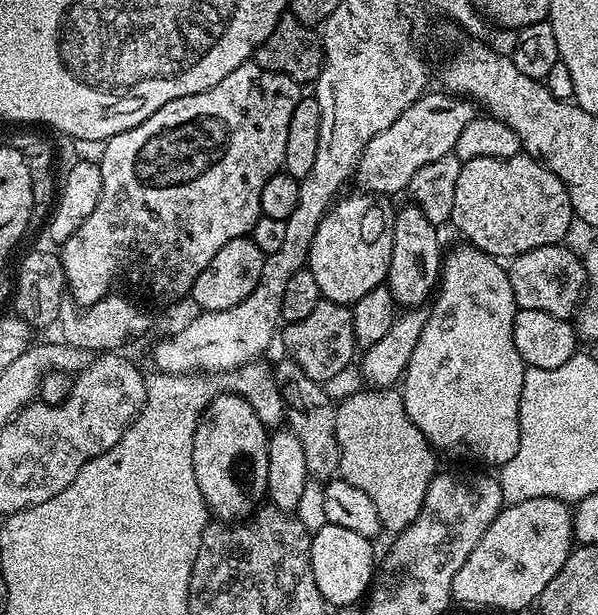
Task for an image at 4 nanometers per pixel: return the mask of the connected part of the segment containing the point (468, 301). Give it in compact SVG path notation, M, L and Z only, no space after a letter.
M461 243L458 249L451 250L449 255L447 253L444 258L443 272L439 277L439 288L432 298L432 303L433 310L430 311L429 318L424 318L421 331L416 334L417 346L411 355L409 365L405 368L403 396L407 415L416 423L421 434L427 438L434 450L440 451L442 449L443 452L450 453L453 457L470 457L471 460L482 461L485 465L503 466L515 455L515 451L519 451L519 435L521 434L519 407L521 406L523 379L527 368L524 359L519 355L519 351L515 347L515 339L513 338L513 317L517 314L519 306L513 299L509 274L498 258L489 256L488 253L484 253L481 249L476 249L474 245Z

